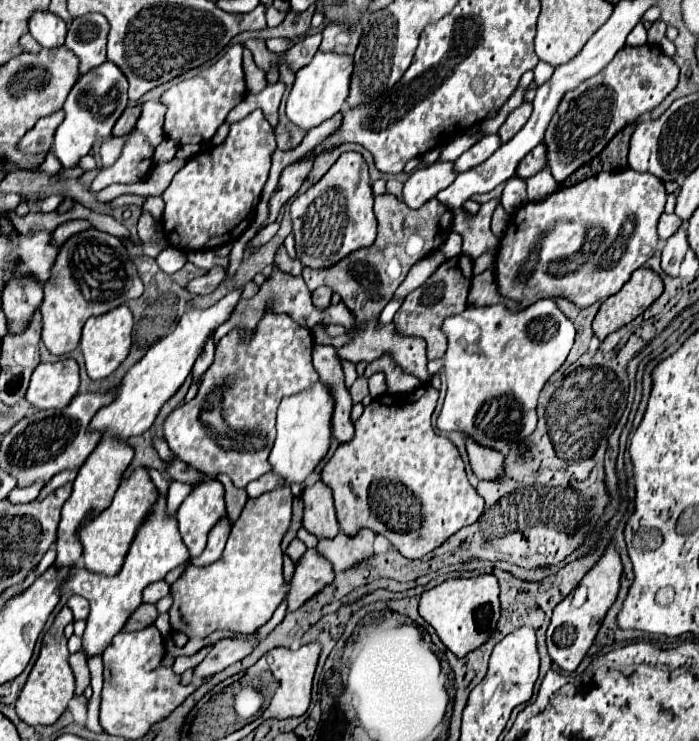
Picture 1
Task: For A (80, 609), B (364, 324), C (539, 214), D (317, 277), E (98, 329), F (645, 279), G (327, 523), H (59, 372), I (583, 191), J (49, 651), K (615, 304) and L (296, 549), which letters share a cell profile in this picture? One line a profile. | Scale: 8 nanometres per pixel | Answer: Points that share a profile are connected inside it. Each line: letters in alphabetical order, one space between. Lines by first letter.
A
B D
C I
E
F K
G
H
J
L

